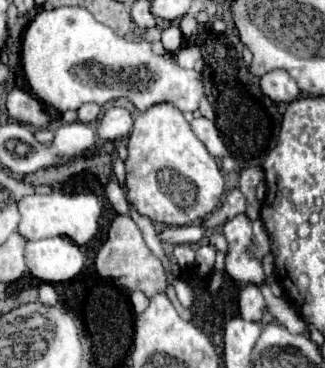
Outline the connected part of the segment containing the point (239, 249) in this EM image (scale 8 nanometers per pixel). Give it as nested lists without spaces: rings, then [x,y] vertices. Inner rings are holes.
[[[238,214],[224,222],[222,232],[228,242],[228,252],[225,254],[226,274],[240,284],[260,286],[266,276],[261,262],[250,255],[250,246],[254,242],[252,220],[246,214]]]

